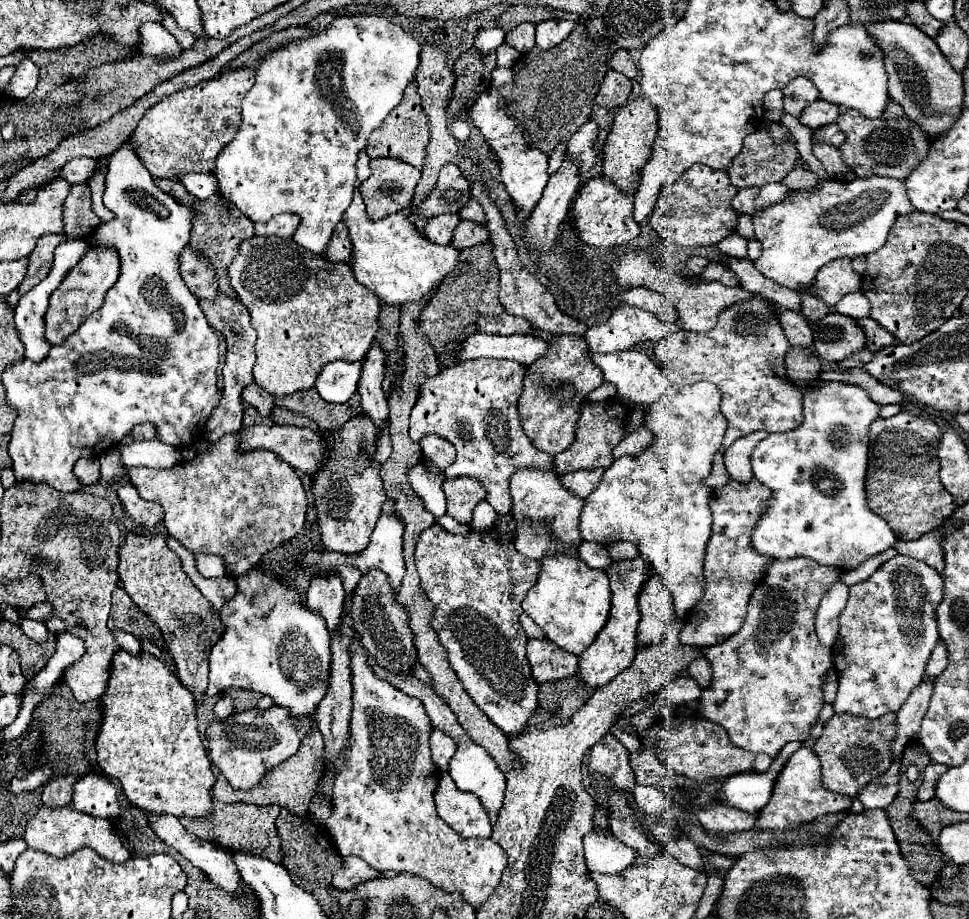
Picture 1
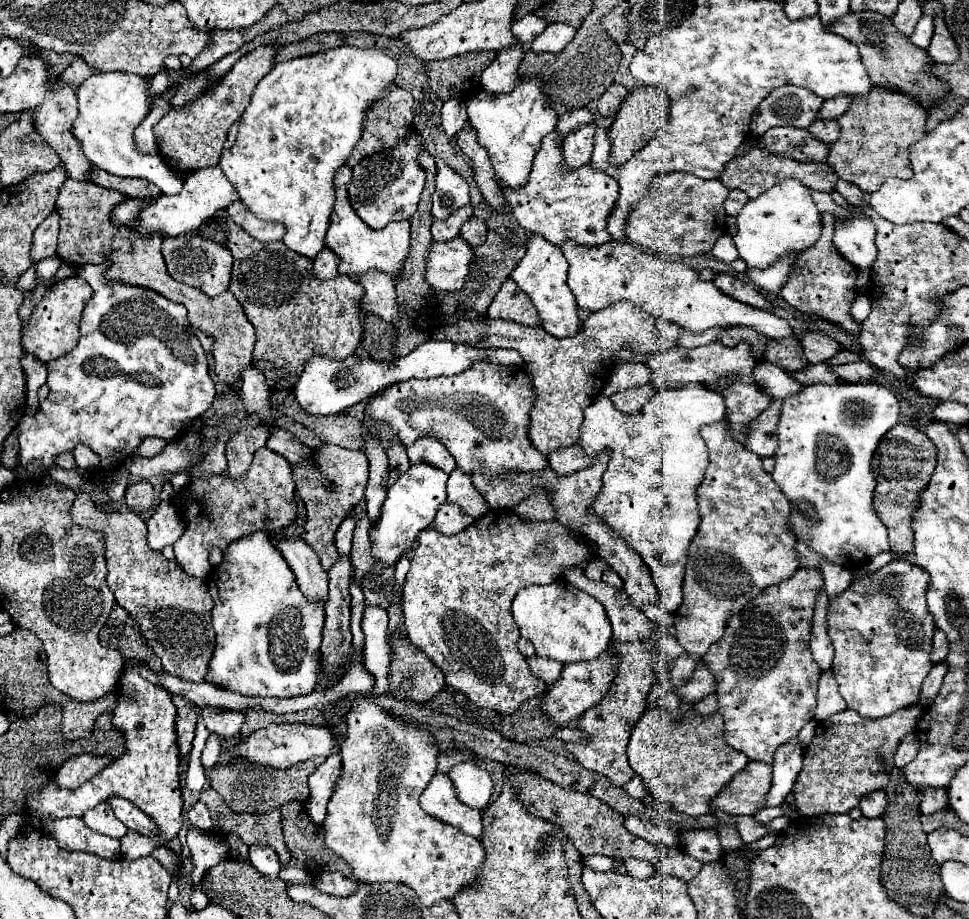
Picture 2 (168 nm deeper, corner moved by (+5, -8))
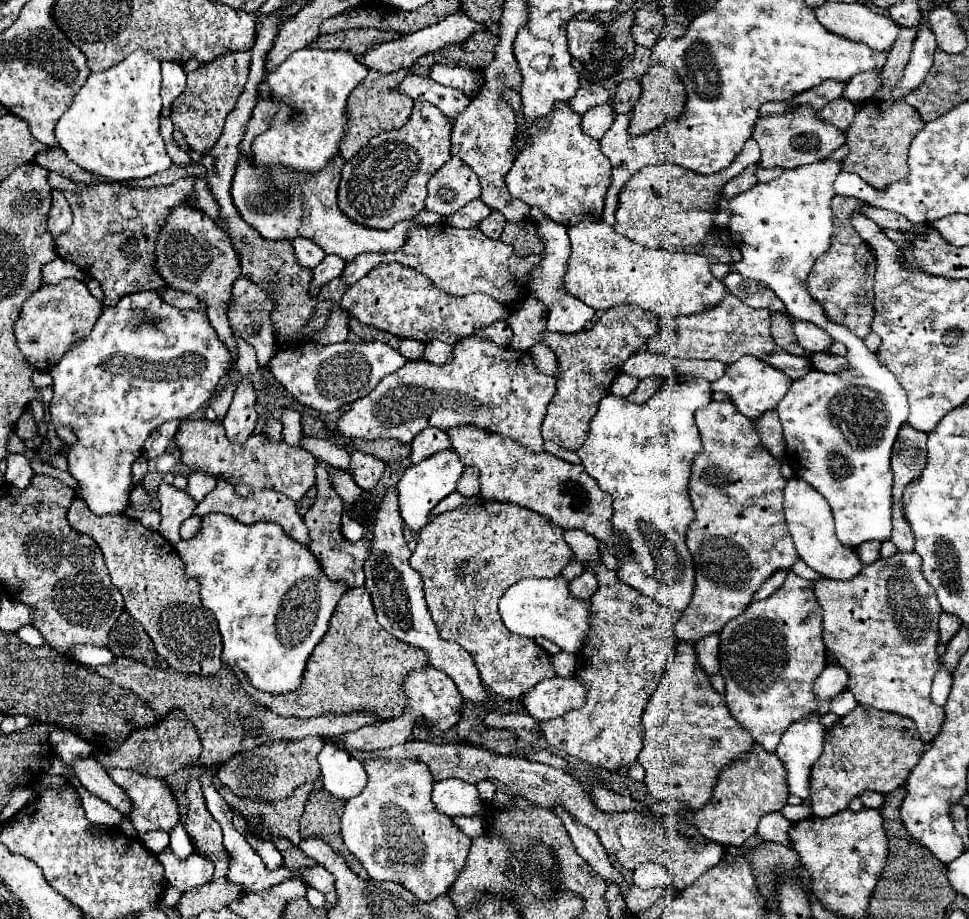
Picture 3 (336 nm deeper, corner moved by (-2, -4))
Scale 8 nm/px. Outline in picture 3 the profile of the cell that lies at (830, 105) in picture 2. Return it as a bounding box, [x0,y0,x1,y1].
[843,70,883,102]

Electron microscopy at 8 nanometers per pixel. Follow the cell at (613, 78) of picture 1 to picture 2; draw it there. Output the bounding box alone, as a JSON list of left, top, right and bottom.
[598,82,628,116]

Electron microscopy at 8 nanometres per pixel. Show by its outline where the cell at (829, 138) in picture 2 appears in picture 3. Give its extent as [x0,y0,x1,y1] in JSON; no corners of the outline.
[821,98,855,132]

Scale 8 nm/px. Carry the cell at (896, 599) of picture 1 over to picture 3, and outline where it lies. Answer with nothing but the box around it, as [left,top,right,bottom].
[813,552,945,744]

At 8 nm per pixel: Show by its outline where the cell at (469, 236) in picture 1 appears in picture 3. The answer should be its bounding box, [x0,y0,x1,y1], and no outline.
[479,210,505,238]

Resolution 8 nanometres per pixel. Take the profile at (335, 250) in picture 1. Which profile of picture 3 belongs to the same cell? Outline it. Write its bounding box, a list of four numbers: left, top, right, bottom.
[309,256,345,296]

